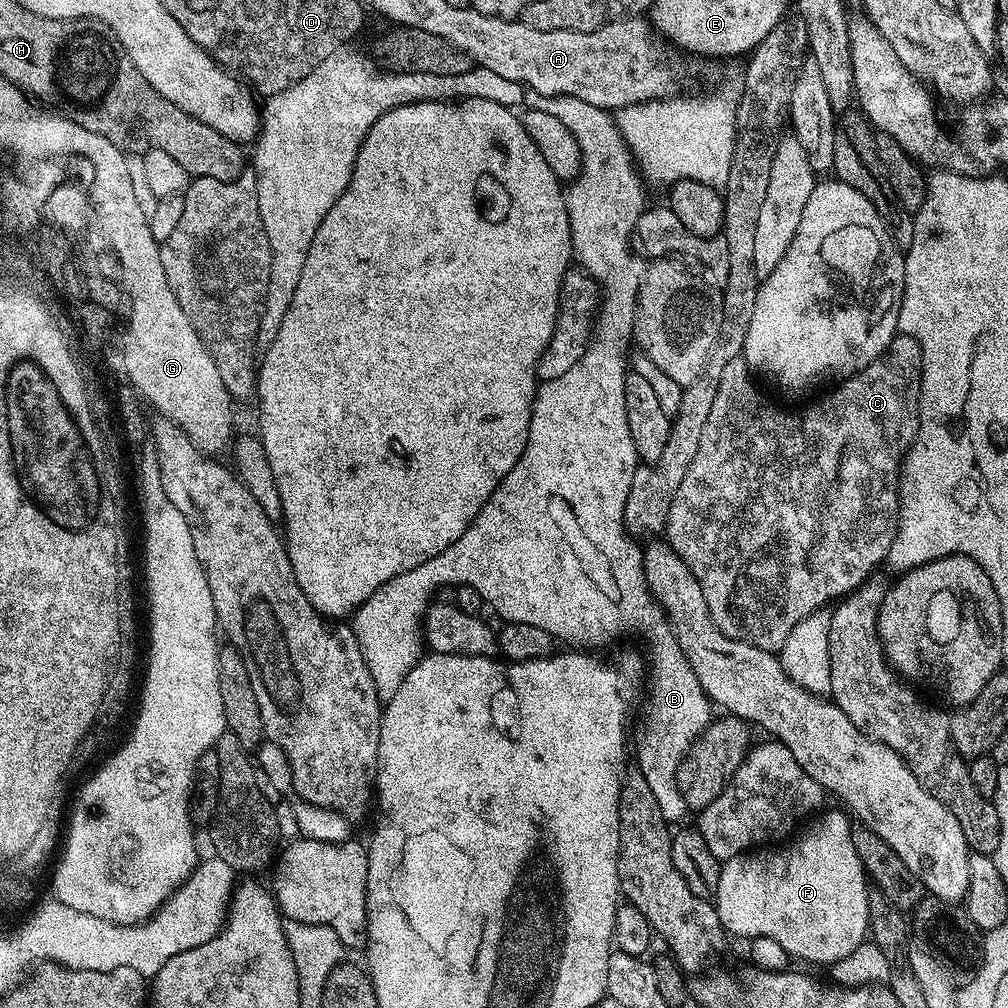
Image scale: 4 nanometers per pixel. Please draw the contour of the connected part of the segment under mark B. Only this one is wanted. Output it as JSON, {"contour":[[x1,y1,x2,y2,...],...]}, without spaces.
{"contour":[[606,111,603,116,596,116,596,120,592,120,592,116,588,116,588,124,580,124,580,143,578,146,580,147,580,175,567,185,564,201,566,202,568,221,570,222,572,255,575,263,583,268,602,289,602,299,598,305,598,323,594,328,594,339,582,354,582,358,578,358,578,362,574,362,574,366,570,366,570,370,566,370,566,374,561,374,559,378,545,380,537,387,536,397,532,403,532,417,528,427,526,450,522,454,522,458,514,466,514,470,510,470,510,474,506,474,506,478,502,478,502,482,494,490,494,494,490,494,490,498,482,506,482,510,474,518,471,526,464,531,462,538,458,538,458,542,454,542,449,548,442,550,442,554,422,562,422,566,414,566,414,570,406,570,402,574,390,578,390,582,386,582,378,590,374,590,374,594,370,594,370,598,366,603,360,605,354,613,354,621,356,620,354,631,358,646,362,650,362,658,370,670,370,678,374,678,376,692,380,695,381,701,384,702,394,698,398,686,402,686,402,682,406,682,406,674,410,674,412,667,419,662,426,648,422,639,424,614,428,610,428,605,433,603,436,592,448,585,459,586,465,584,466,586,474,586,474,590,478,590,478,594,482,594,485,605,489,609,493,608,501,616,501,621,510,624,538,626,542,630,549,632,557,641,565,640,568,643,565,645,568,646,583,646,588,650,600,650,596,648,610,643,611,640,618,639,619,636,645,636,649,644,649,653,647,652,647,655,650,657,650,663,646,668,648,675,646,680,646,700,648,696,648,705,644,708,644,725,640,728,640,749,636,752,636,760,640,763,637,764,639,772,646,778,646,783,650,786,654,799,658,801,658,807,662,810,662,818,666,818,670,822,676,822,676,820,682,819,683,816,687,817,689,815,688,807,682,798,676,781,678,766,684,761,684,755,692,749,693,742,712,723,714,705,702,690,702,682,698,682,698,674,694,674,694,670,690,670,690,662,686,658,686,654,682,654,682,646,678,646,676,635,672,633,672,625,669,624,668,617,664,614,664,609,660,607,658,601,648,591,648,583,644,577,644,554,641,545,636,545,639,543,630,539,628,533,624,531,626,494,630,494,630,482,634,482,634,470,638,467,634,438,630,438,630,422,626,422,624,347,630,344,633,339,632,327,634,326,634,314,636,313,636,299,640,289,640,280,644,276,646,267,644,257,637,256,632,251,631,246,634,222,638,222,638,218,644,213,646,207,646,201,644,201,644,187,646,187,646,184,636,167,635,160,632,159,632,152,628,149,628,143,624,141,622,134,618,130,611,111]]}

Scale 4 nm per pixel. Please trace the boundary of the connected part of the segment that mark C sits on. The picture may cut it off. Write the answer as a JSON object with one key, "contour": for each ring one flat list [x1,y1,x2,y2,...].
{"contour":[[897,334,877,360,870,362,870,366,866,366,857,376,837,383,824,394,829,396,821,395,817,404,801,412,783,412,768,404,767,398,756,389,752,381,753,373,743,356,734,358,734,362,729,362,725,367,722,379,718,382,718,395,714,397,714,406,706,417,702,439,698,441,698,450,694,453,694,462,690,462,690,470,686,470,682,486,678,486,674,502,670,502,666,525,666,543,678,554,678,558,682,558,682,562,686,562,686,566,690,566,694,578,698,578,698,586,702,586,702,598,706,598,706,606,710,606,710,614,722,634,767,652,776,652,786,642,786,638,790,638,790,630,794,630,802,618,827,609,833,602,859,588,875,573,872,571,879,564,883,565,887,561,888,551,896,537,896,528,900,525,900,466,904,463,908,447,914,442,916,431,920,429,923,369,922,346,918,346,914,338]]}

